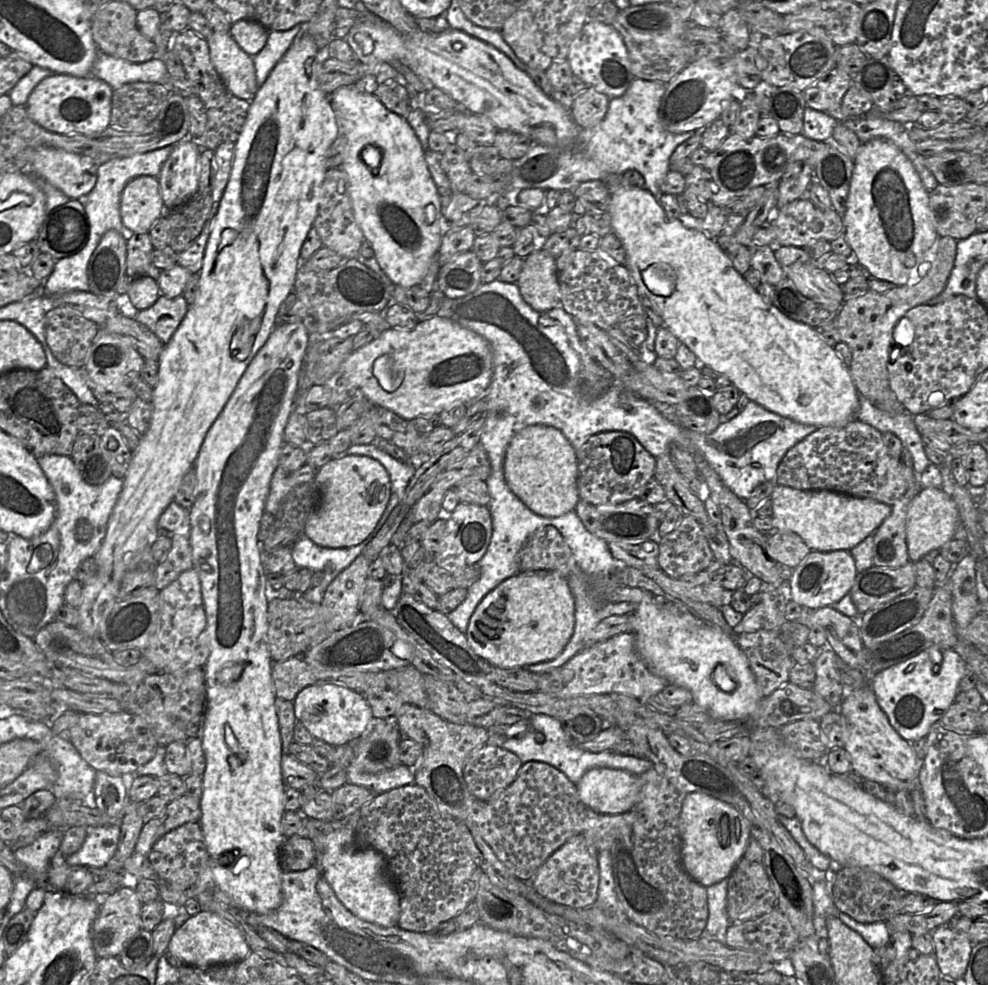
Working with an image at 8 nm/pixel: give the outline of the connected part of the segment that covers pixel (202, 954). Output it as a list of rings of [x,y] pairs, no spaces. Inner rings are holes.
[[[202,911],[190,917],[184,924],[176,929],[168,952],[189,966],[210,967],[219,964],[236,963],[244,960],[252,951],[240,930],[219,915]]]

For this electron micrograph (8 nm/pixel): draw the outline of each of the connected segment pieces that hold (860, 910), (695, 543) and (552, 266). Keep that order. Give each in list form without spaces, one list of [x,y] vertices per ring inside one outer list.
[[[842,867],[831,876],[831,891],[837,912],[842,912],[860,923],[885,922],[901,909],[901,900],[907,892],[875,871],[862,867]]]
[[[684,515],[672,532],[659,538],[658,545],[659,568],[674,579],[706,570],[714,560],[702,527],[692,516]]]
[[[544,249],[524,258],[517,285],[524,301],[538,312],[561,306],[555,258]]]

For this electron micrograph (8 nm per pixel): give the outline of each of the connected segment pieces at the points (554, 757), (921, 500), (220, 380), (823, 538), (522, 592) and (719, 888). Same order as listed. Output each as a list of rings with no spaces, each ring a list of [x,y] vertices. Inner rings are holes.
[[[529,713],[522,720],[509,725],[503,733],[490,733],[486,742],[511,751],[524,763],[530,761],[543,762],[561,771],[575,785],[582,776],[593,768],[612,768],[640,775],[651,768],[649,760],[633,756],[625,756],[611,751],[589,752],[576,746],[572,738],[564,731],[559,719],[545,714]]]
[[[923,488],[910,504],[906,516],[906,541],[909,558],[912,562],[922,559],[933,549],[940,549],[953,539],[961,524],[956,503],[942,488]]]
[[[299,33],[295,37],[287,52],[273,68],[265,82],[258,88],[254,98],[249,101],[250,107],[245,122],[238,139],[234,143],[235,150],[230,177],[212,225],[201,270],[198,272],[199,290],[197,292],[197,297],[194,303],[189,305],[189,309],[184,319],[173,334],[170,341],[164,345],[164,348],[159,356],[158,383],[155,387],[153,387],[153,398],[151,402],[152,417],[150,427],[147,432],[141,436],[141,441],[138,448],[133,451],[131,464],[126,476],[124,477],[124,486],[110,516],[105,538],[96,554],[92,556],[95,558],[97,563],[97,574],[87,584],[83,585],[82,601],[78,606],[80,618],[79,623],[75,628],[89,636],[99,638],[99,634],[102,631],[107,617],[118,601],[120,584],[132,557],[140,550],[152,545],[156,540],[158,519],[160,515],[174,500],[174,495],[184,475],[190,468],[194,467],[195,460],[198,457],[200,448],[208,430],[224,409],[249,363],[252,361],[261,347],[266,343],[272,330],[276,327],[276,316],[281,303],[285,300],[287,295],[294,290],[297,270],[302,262],[300,258],[301,247],[309,230],[313,227],[314,220],[318,214],[320,201],[323,197],[323,182],[326,171],[328,170],[326,165],[327,152],[330,145],[338,136],[338,124],[332,109],[331,99],[329,95],[325,94],[320,89],[317,80],[319,74],[319,63],[328,58],[329,55],[327,54],[327,46],[319,49],[311,36],[307,35],[306,33]]]
[[[776,485],[770,499],[773,526],[778,531],[799,535],[814,551],[848,550],[873,535],[891,514],[891,506],[869,498],[850,496],[827,490],[798,490]]]
[[[550,570],[522,571],[480,601],[465,636],[472,650],[490,664],[522,668],[557,657],[571,640],[574,626],[575,600],[565,577]]]
[[[727,880],[706,887],[708,918],[701,937],[708,940],[724,941],[730,920],[727,915]]]

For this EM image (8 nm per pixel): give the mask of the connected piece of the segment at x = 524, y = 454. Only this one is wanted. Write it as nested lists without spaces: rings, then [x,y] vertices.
[[[530,425],[514,435],[504,460],[504,477],[511,491],[535,514],[558,517],[575,511],[580,501],[576,450],[557,428]]]

